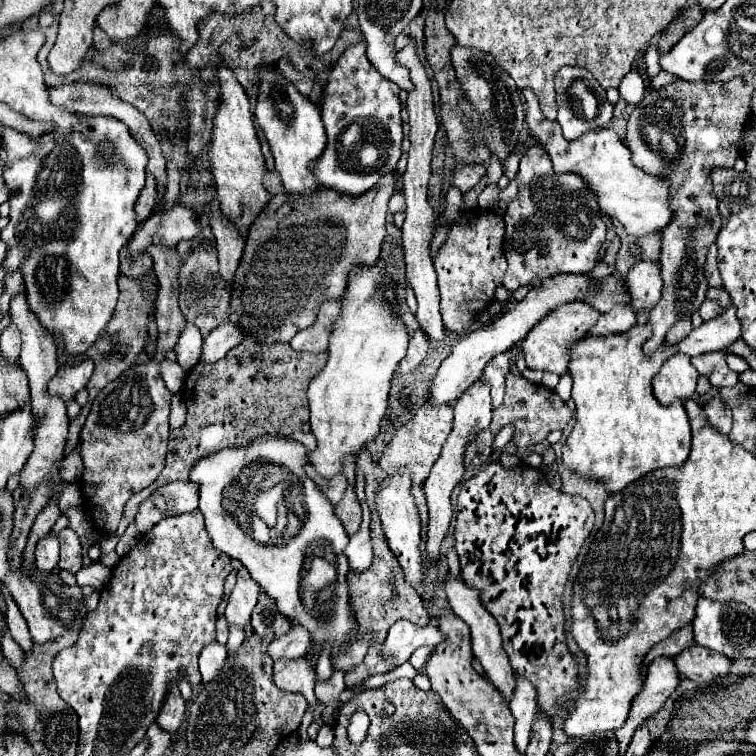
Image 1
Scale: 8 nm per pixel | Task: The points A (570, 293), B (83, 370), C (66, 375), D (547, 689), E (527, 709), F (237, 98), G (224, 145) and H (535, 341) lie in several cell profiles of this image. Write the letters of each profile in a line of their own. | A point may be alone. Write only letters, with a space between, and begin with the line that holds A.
A
B C
D
E
F G
H

